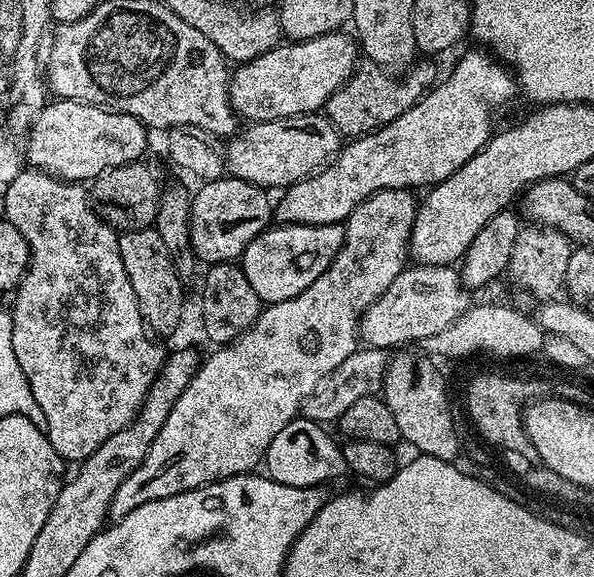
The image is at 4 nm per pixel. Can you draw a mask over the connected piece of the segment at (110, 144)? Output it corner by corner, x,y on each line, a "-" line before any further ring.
51,100
35,118
27,143
26,161
34,169
52,174
65,182
86,183
96,178
109,168
117,168
121,164
138,162
147,150
148,127
141,120
117,110
108,110
105,106
90,106
88,102
68,102
66,100

